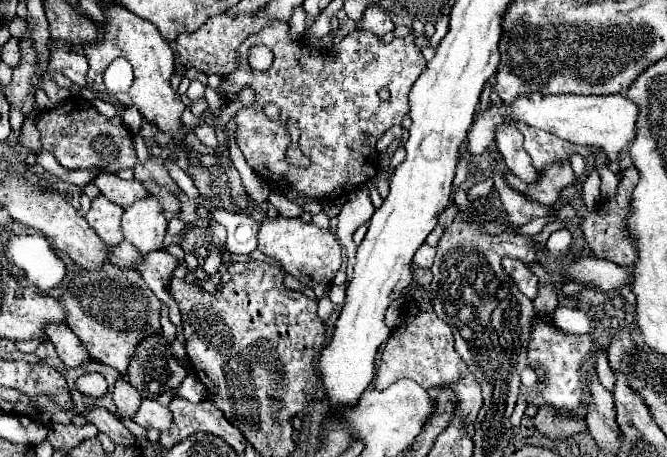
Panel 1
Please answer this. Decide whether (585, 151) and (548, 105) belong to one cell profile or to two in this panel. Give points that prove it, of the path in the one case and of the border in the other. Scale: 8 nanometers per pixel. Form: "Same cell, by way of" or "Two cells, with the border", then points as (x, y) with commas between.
Two cells, with the border (516, 123), (523, 121), (526, 125), (554, 134), (563, 140), (573, 142), (574, 145), (591, 147)

